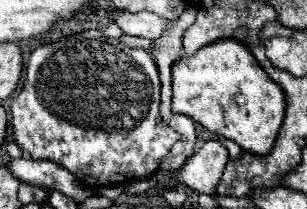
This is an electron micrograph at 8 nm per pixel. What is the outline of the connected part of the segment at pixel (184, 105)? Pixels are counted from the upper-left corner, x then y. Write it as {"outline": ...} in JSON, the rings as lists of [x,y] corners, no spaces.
{"outline":[[[216,40],[194,56],[182,56],[172,66],[172,92],[172,112],[190,116],[212,134],[234,140],[246,152],[264,156],[272,150],[284,120],[284,92],[238,40]]]}

